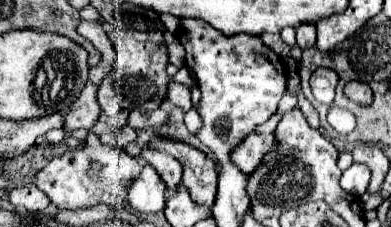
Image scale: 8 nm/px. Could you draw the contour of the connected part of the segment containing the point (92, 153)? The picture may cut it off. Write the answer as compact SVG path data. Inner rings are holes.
M100 140L92 144L84 144L76 150L68 150L62 156L54 156L36 176L36 186L60 208L60 210L76 210L76 208L90 208L94 204L112 204L116 206L122 198L120 188L124 192L130 188L134 178L140 174L142 166L136 158L128 156L118 148L104 146ZM92 162L100 164L100 172L96 176L88 176L88 168Z

